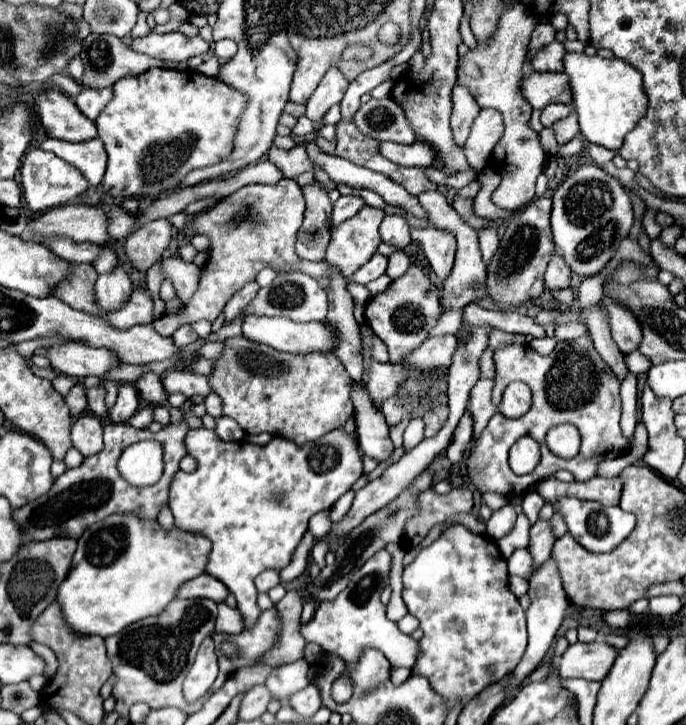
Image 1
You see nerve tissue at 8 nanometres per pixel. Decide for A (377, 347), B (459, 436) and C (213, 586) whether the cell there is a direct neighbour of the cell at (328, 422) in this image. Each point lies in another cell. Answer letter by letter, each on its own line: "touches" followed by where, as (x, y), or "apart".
A: apart
B: apart
C: apart

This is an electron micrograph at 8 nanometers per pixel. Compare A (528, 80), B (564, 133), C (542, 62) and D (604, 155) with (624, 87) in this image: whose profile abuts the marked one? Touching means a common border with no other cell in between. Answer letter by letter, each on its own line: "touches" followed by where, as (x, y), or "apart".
A: touches (568, 86)
B: touches (577, 121)
C: touches (562, 60)
D: touches (601, 145)

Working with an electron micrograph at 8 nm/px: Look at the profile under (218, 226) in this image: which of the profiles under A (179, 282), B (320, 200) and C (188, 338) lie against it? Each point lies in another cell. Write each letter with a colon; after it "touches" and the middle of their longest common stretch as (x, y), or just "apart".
A: touches (195, 286)
B: touches (300, 224)
C: touches (181, 326)

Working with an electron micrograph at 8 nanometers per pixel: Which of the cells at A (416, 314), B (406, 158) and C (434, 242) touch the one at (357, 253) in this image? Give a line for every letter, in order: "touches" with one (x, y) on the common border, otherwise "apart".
A: apart
B: apart
C: apart

